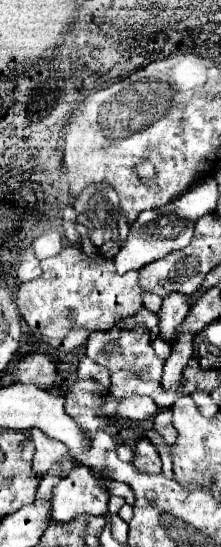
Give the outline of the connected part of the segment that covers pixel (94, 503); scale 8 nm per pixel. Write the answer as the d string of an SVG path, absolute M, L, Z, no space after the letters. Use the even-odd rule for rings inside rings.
M76 466L72 476L60 480L52 488L50 498L50 520L70 522L78 514L104 514L108 512L108 492L102 488L104 480L92 476L88 468Z

